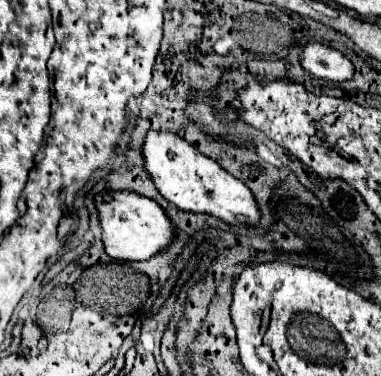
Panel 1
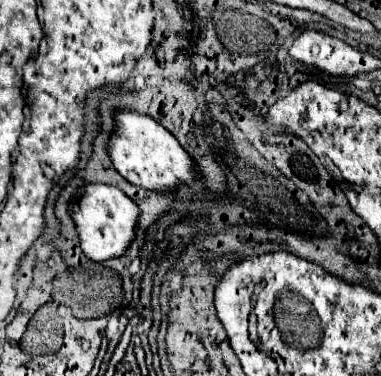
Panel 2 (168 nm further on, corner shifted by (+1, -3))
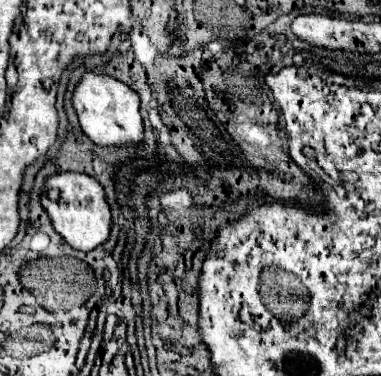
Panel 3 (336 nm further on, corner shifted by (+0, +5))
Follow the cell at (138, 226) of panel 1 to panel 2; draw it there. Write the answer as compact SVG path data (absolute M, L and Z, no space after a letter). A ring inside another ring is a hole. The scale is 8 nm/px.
M87 184L73 210L73 220L77 226L85 256L95 262L105 262L105 260L123 256L129 250L131 242L135 240L139 214L141 214L141 208L125 192L119 192L119 188Z

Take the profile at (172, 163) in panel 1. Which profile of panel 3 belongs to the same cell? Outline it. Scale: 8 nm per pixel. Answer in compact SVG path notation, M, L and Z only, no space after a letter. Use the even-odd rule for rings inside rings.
M86 72L76 84L72 94L72 108L78 114L82 132L100 146L120 146L120 144L140 144L144 140L144 126L140 116L140 98L124 82L106 76Z

